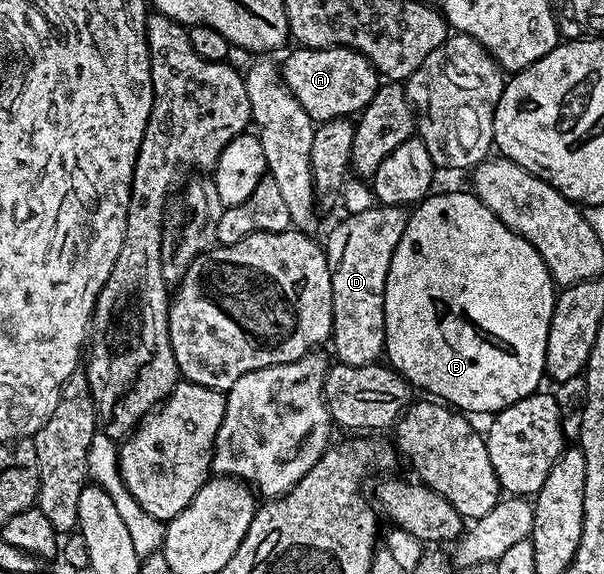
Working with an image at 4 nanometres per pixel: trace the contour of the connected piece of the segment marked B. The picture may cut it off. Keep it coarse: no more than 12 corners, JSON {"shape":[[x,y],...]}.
{"shape":[[474,192],[410,210],[385,283],[408,385],[540,388],[557,286]]}

